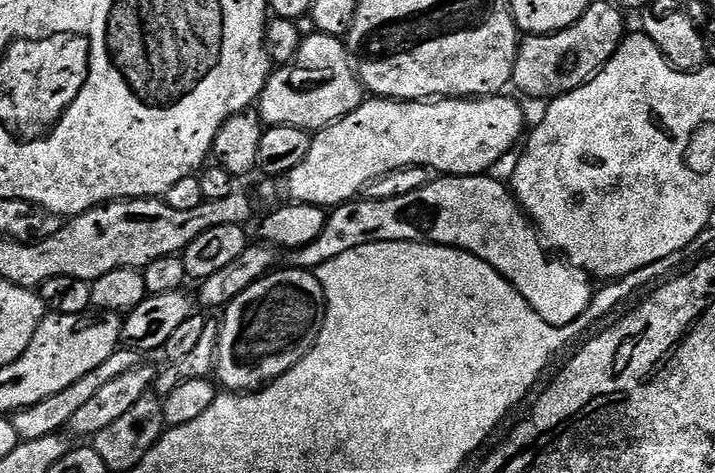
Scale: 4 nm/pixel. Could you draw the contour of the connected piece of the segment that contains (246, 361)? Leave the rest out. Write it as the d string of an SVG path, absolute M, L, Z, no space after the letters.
M282 268L254 282L223 309L214 371L221 389L241 394L258 392L289 372L314 346L324 321L320 279L312 270Z

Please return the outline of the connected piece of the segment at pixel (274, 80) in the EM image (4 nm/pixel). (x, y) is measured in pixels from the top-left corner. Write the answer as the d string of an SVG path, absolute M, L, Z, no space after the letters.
M315 32L312 36L301 39L298 52L288 64L279 65L268 77L266 86L262 90L258 101L258 111L261 120L268 126L294 126L315 134L320 129L340 120L346 114L350 114L366 99L366 89L360 83L360 77L356 75L354 61L348 54L345 41L339 36L327 36L321 32Z

